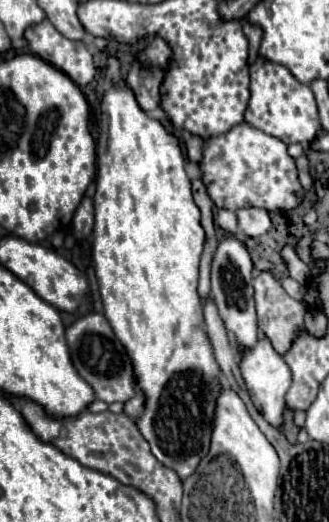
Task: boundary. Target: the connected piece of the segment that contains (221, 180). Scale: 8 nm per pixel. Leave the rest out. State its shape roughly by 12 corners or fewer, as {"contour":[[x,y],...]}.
{"contour":[[245,123],[205,143],[219,209],[293,209],[303,189],[287,145]]}

